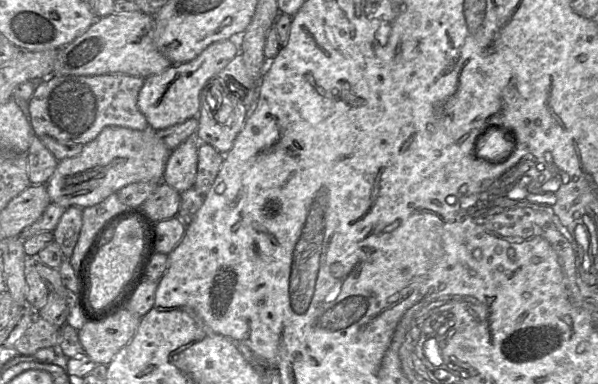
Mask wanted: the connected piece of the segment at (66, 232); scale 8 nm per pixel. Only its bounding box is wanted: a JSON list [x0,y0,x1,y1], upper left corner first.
[53,206,82,259]

